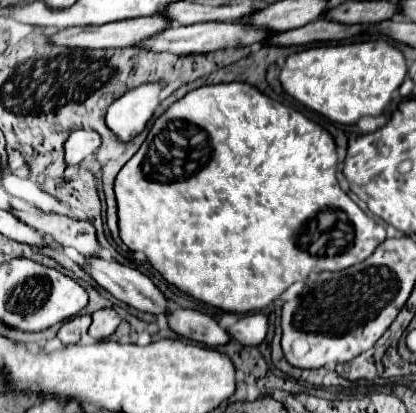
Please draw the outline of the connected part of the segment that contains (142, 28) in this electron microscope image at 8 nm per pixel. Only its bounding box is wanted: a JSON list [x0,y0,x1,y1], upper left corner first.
[52,16,170,48]

